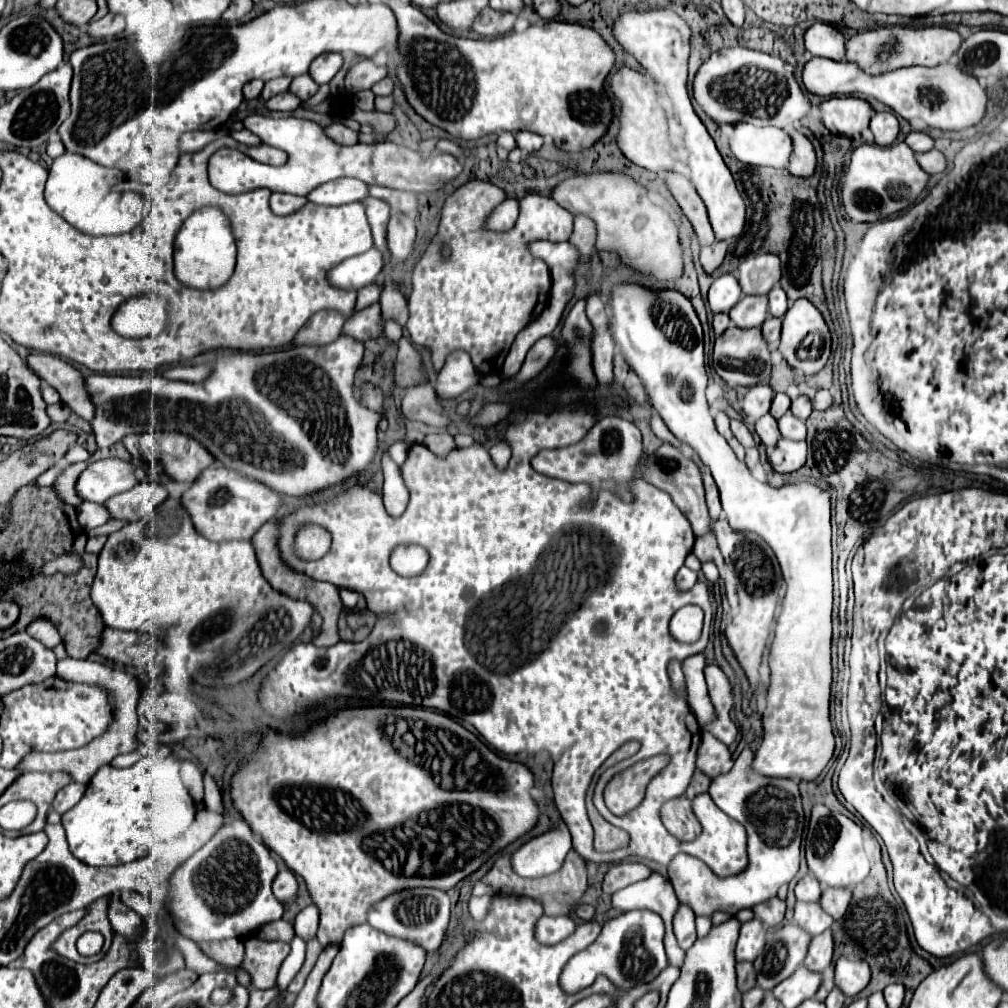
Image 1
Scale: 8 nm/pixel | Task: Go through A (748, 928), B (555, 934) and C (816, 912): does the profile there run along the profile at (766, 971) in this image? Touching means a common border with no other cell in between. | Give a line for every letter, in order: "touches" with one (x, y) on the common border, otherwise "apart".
A: touches (762, 949)
B: apart
C: touches (803, 928)

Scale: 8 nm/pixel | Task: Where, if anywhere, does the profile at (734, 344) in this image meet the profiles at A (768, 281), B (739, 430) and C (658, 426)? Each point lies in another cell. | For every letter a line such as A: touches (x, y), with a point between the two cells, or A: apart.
A: apart
B: apart
C: apart

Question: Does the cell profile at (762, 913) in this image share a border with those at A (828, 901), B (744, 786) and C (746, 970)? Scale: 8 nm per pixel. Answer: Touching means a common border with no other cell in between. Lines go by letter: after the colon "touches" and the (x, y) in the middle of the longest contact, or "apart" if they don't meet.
A: apart
B: touches (764, 902)
C: apart

